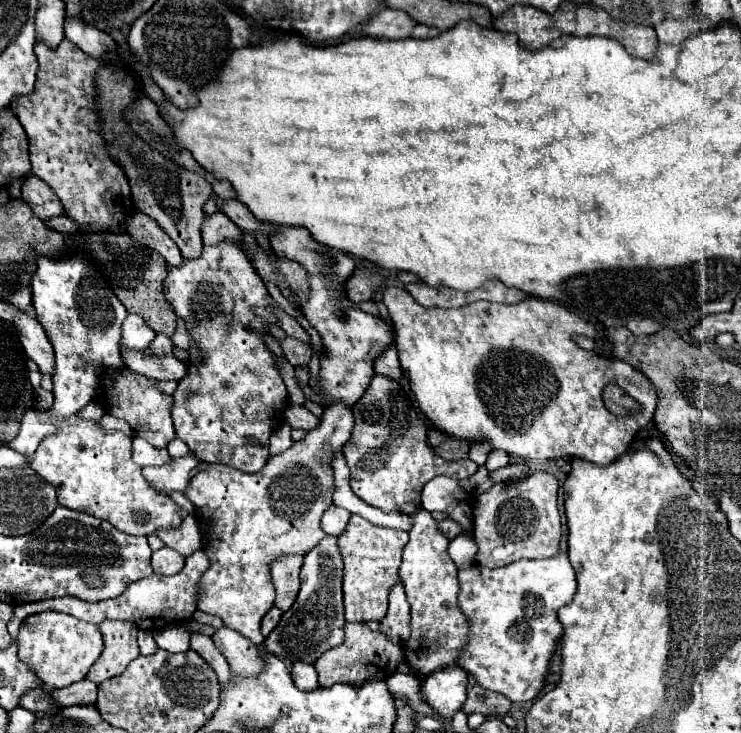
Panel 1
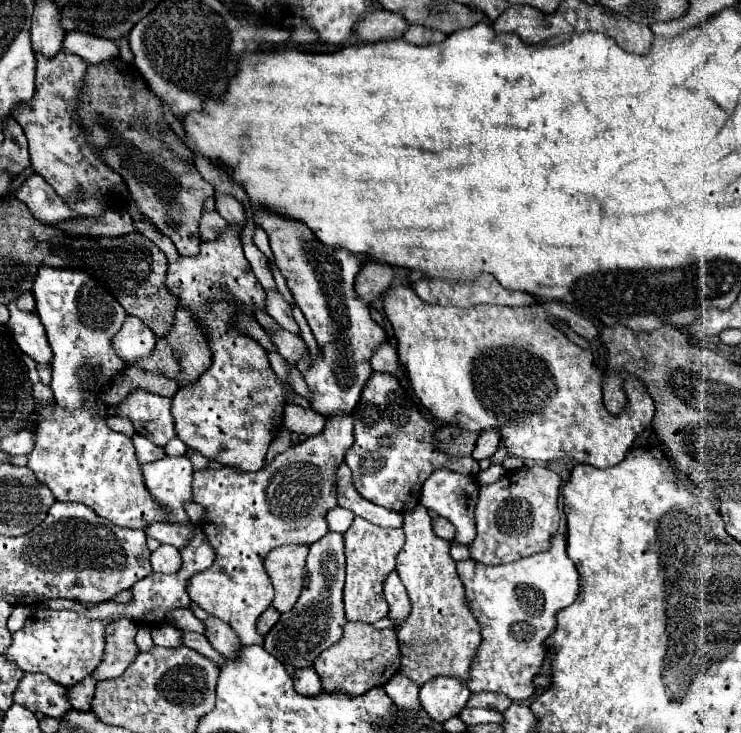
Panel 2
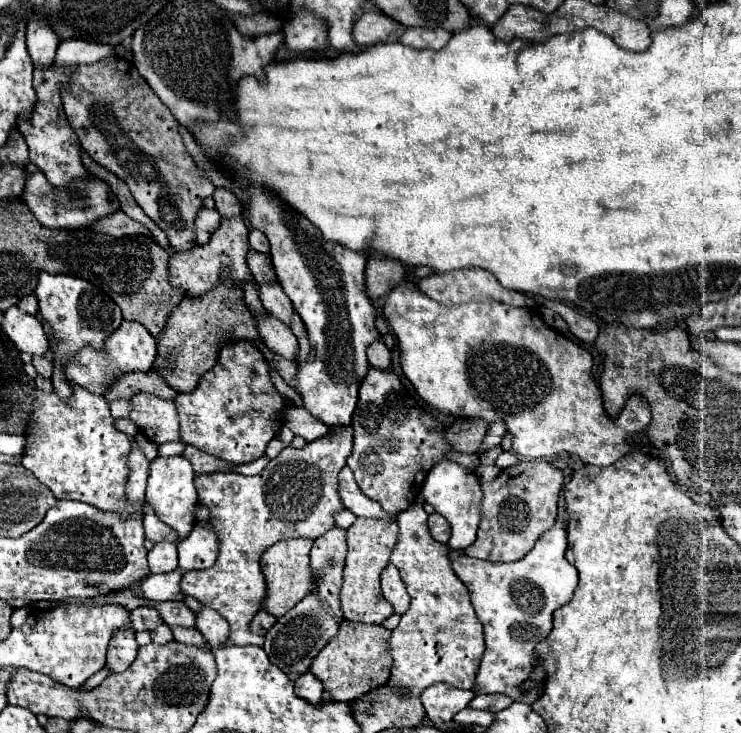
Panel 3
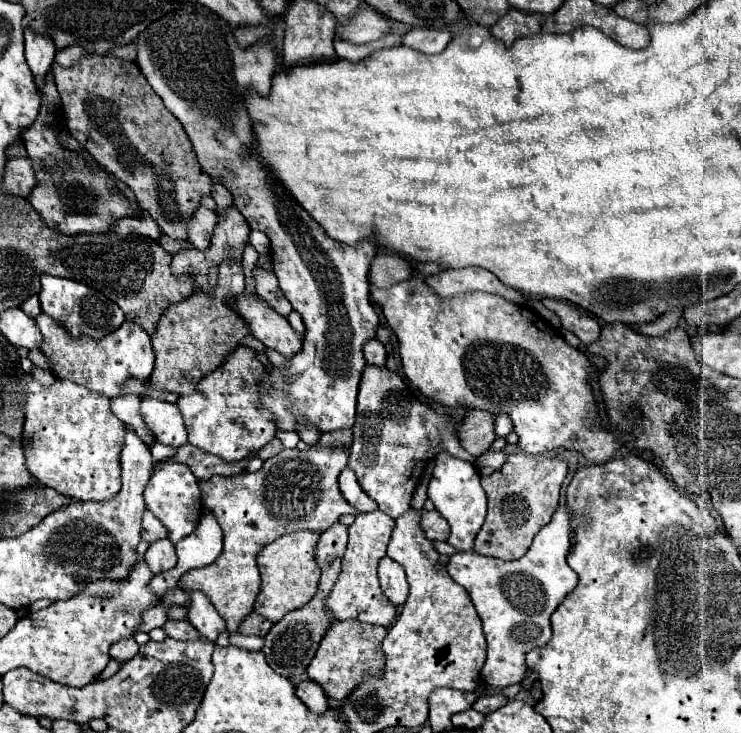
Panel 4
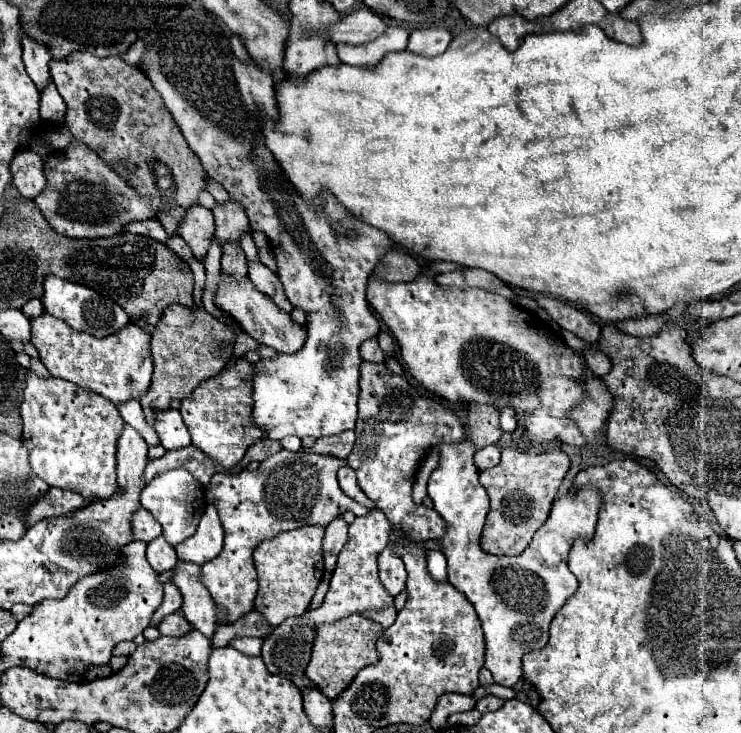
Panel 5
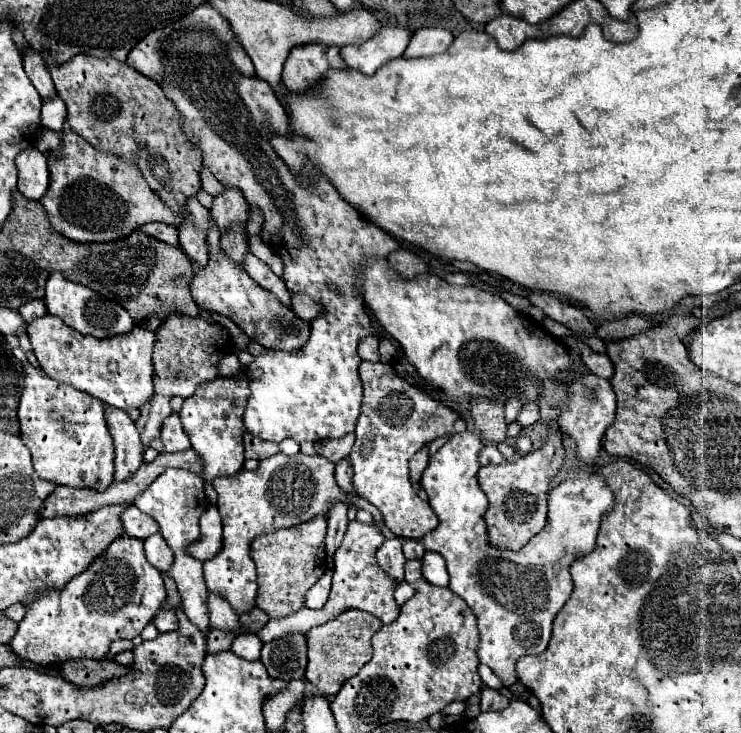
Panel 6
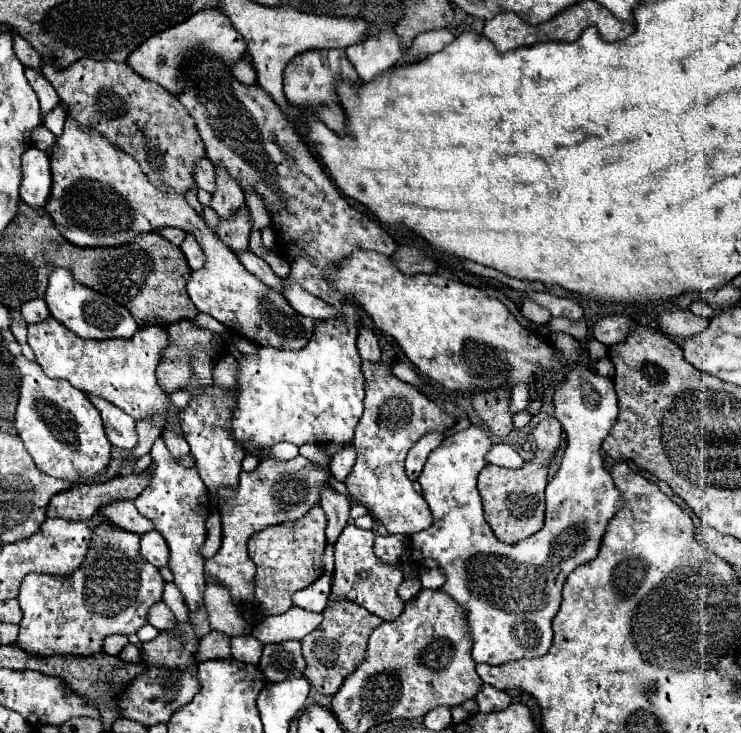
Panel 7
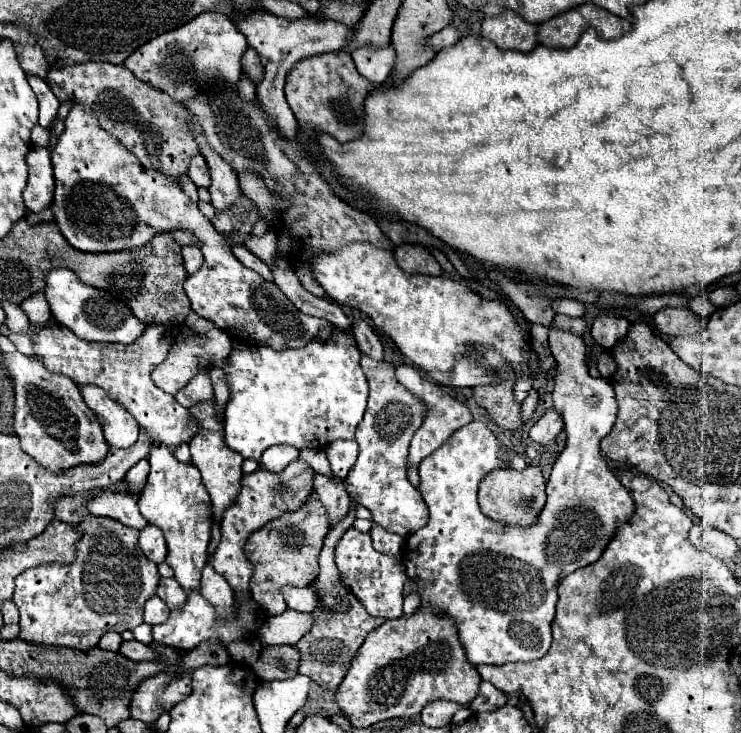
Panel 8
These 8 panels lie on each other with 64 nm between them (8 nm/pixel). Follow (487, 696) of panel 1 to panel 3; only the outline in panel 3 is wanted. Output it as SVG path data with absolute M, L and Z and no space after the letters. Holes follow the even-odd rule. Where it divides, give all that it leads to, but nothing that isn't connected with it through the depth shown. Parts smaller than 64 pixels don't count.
M476 694L476 698L472 700L470 708L476 710L488 710L488 712L500 712L504 708L508 708L514 700L504 696L504 694Z

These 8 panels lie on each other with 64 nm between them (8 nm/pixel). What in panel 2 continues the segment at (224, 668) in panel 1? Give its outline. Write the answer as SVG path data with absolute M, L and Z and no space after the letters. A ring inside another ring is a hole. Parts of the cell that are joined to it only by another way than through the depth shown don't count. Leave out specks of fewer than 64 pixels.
M182 632L182 640L184 640L184 644L186 644L188 648L194 648L196 652L208 656L210 660L214 660L214 662L220 666L222 656L208 644L208 640L206 640L204 634L198 634L198 632Z

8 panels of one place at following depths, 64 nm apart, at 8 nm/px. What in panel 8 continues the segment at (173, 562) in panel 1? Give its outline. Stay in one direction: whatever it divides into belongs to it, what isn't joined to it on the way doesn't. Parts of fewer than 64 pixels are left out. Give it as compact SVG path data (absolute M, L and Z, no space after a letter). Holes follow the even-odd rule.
M148 524L144 530L140 530L140 542L138 546L142 548L142 552L156 564L164 562L166 558L166 538L164 532L158 526Z

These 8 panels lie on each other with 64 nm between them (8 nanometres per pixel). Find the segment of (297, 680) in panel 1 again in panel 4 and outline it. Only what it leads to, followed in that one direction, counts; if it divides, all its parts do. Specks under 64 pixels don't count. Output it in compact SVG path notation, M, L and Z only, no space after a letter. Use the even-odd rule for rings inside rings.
M312 680L300 682L300 684L296 686L296 694L298 694L298 698L306 704L306 708L308 708L312 714L316 714L316 716L322 716L322 714L326 714L326 712L330 710L328 700L326 700L322 688L316 686Z

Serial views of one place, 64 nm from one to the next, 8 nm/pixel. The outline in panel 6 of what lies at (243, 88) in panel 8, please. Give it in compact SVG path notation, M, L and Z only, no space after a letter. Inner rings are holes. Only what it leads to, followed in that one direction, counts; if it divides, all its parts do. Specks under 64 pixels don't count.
M230 44L230 48L228 48L228 56L230 56L234 68L236 68L242 76L248 76L248 78L254 76L254 64L252 64L250 56L244 52L242 46L238 46L238 44Z

